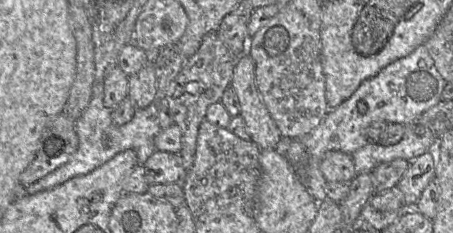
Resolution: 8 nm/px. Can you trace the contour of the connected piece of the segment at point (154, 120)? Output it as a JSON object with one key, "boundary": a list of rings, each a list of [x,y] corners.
{"boundary":[[[94,82],[91,101],[75,123],[79,138],[77,151],[65,164],[27,186],[29,194],[36,194],[51,189],[71,178],[90,173],[124,150],[131,149],[136,153],[138,165],[143,165],[156,151],[154,139],[161,131],[161,127],[155,103],[151,103],[146,108],[136,109],[133,118],[128,123],[118,126],[112,121],[112,110],[107,108],[103,101],[104,83]]]}

